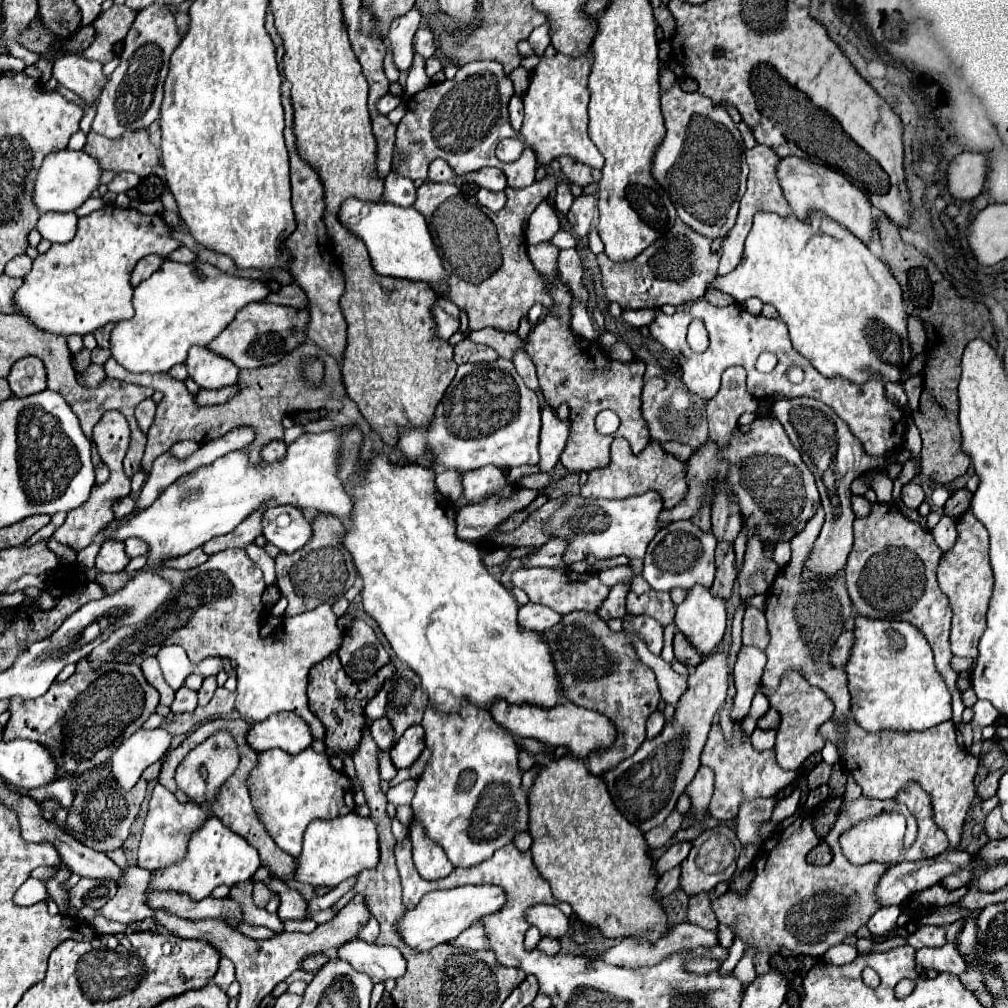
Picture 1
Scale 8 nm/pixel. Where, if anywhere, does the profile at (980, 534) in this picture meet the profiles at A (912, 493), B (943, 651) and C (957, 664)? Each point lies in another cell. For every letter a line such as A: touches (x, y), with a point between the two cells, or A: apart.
A: apart
B: touches (948, 602)
C: touches (964, 656)

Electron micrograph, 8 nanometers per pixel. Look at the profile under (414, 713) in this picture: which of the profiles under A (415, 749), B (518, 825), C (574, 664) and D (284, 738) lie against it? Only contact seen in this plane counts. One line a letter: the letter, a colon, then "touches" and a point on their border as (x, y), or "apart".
A: touches (404, 731)
B: touches (423, 715)
C: apart
D: apart

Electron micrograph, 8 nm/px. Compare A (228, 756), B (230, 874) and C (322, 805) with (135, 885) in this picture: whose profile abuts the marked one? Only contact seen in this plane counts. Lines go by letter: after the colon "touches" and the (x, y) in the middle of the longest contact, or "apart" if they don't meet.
A: touches (144, 869)
B: touches (151, 878)
C: apart

